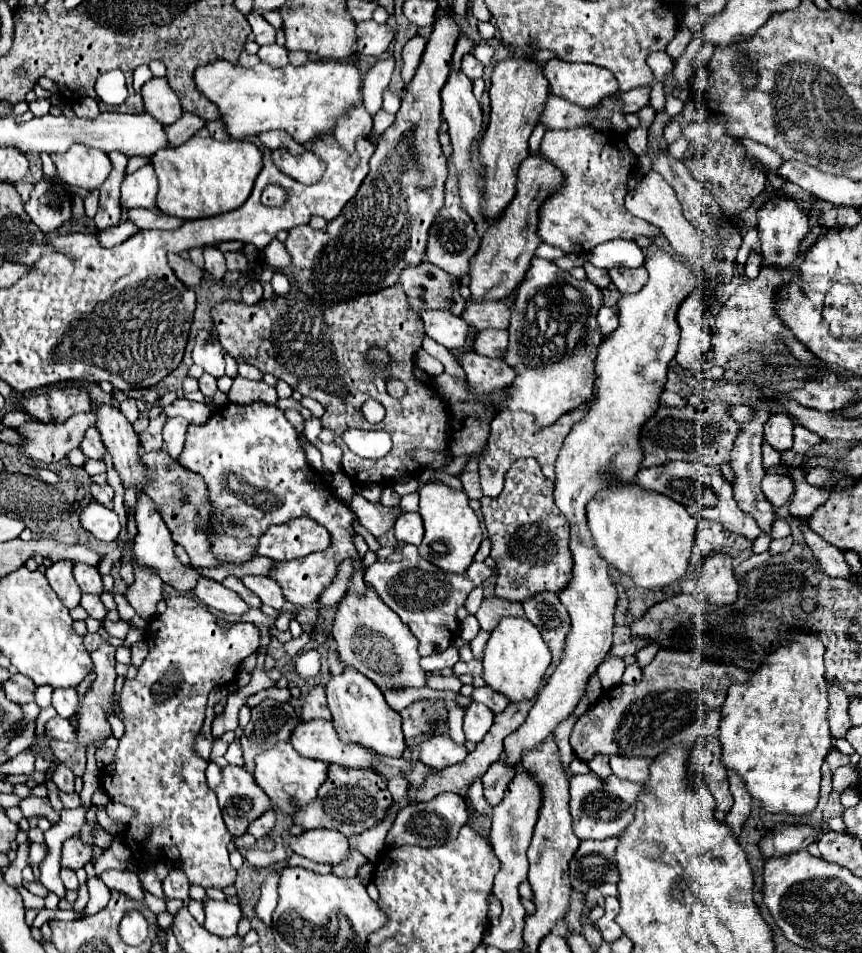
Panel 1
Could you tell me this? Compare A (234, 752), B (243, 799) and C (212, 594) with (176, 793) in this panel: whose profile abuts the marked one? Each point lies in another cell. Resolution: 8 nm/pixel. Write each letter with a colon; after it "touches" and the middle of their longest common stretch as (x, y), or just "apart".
A: apart
B: touches (222, 815)
C: touches (209, 608)

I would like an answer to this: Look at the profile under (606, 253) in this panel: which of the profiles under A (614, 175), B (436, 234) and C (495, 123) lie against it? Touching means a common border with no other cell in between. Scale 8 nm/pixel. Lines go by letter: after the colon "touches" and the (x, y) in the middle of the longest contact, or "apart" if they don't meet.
A: touches (607, 241)
B: apart
C: apart

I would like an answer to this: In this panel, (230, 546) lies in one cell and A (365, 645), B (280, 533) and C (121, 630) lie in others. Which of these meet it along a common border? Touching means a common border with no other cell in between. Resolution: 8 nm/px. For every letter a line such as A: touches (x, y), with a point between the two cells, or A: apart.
A: touches (358, 594)
B: touches (291, 520)
C: apart

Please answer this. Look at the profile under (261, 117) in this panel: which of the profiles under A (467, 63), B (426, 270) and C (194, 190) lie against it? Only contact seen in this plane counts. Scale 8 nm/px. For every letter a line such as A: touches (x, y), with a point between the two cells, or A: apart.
A: apart
B: apart
C: touches (242, 138)

